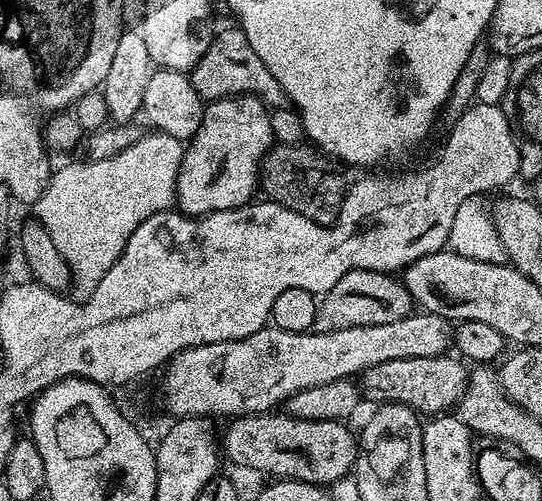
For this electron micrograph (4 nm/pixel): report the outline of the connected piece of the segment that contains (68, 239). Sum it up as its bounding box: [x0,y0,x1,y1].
[46,132,185,294]

